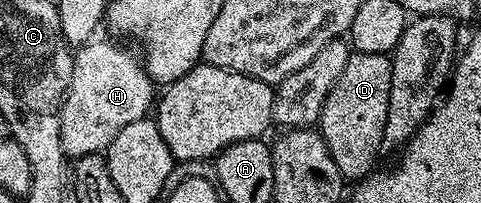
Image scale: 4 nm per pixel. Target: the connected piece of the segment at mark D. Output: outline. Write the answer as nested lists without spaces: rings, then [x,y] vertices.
[[[352,53],[329,96],[325,96],[317,129],[329,148],[329,156],[333,156],[333,164],[337,164],[344,179],[366,178],[376,169],[375,161],[381,158],[382,133],[389,109],[390,72],[388,55]]]

